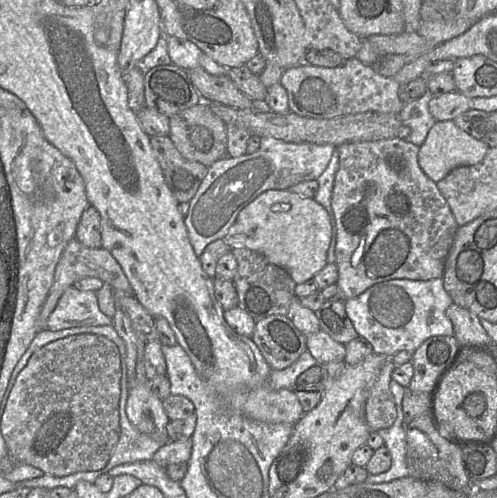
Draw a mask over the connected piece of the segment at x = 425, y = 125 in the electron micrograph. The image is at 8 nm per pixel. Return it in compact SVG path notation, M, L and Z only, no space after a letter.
M427 90L422 97L404 103L399 113L403 126L411 128L411 133L405 140L419 147L425 142L430 129L438 122L429 111L429 102L433 96Z

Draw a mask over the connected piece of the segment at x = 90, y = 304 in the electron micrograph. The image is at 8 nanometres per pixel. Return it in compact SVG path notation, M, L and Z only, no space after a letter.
M71 286L63 293L51 312L46 328L59 331L73 327L112 324L113 318L106 316L100 310L96 292L80 291Z

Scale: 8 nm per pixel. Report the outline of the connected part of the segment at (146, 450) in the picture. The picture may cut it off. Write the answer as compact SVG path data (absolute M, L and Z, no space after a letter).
M124 370L123 392L120 392L119 401L120 439L106 466L99 470L104 473L108 473L113 467L121 464L152 461L155 452L170 441L168 436L150 436L141 433L130 422L126 412L128 395L127 370Z

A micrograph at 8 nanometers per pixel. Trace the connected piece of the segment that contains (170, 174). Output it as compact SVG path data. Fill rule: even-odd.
M152 136L150 144L174 197L178 203L189 203L205 178L208 167L184 158L169 136Z

